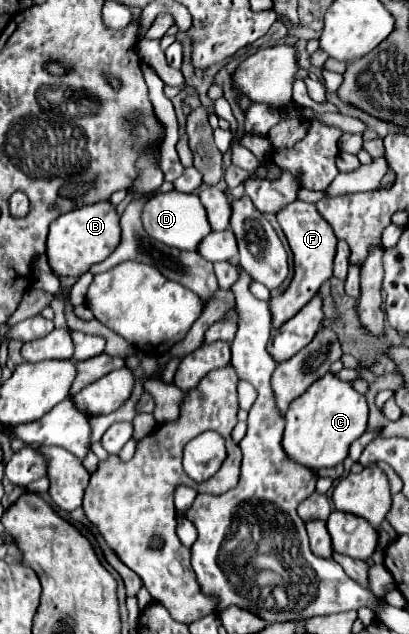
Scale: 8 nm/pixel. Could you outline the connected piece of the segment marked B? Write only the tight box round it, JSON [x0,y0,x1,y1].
[47,202,121,276]

